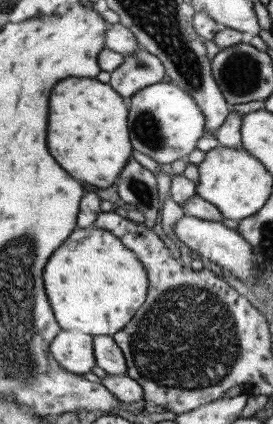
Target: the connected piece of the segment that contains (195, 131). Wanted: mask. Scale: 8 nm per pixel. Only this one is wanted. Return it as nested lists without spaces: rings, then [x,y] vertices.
[[[158,82],[139,89],[126,102],[128,139],[134,153],[142,153],[158,164],[186,159],[203,133],[204,116],[196,104],[172,82]]]

